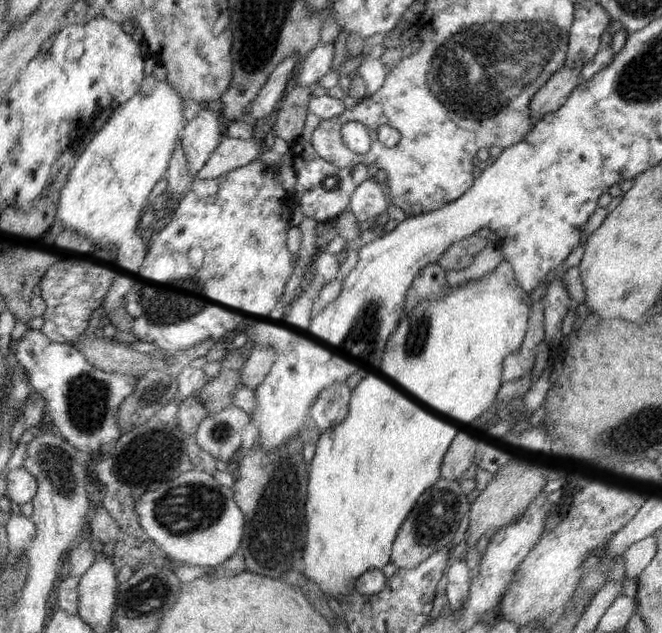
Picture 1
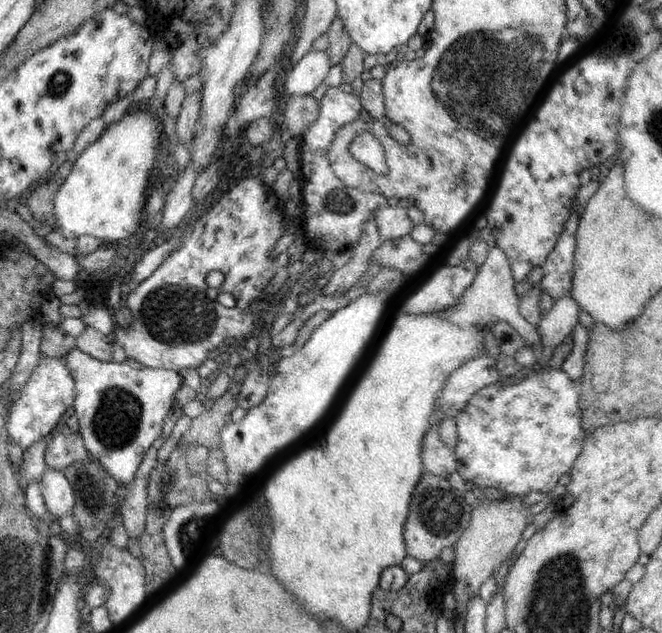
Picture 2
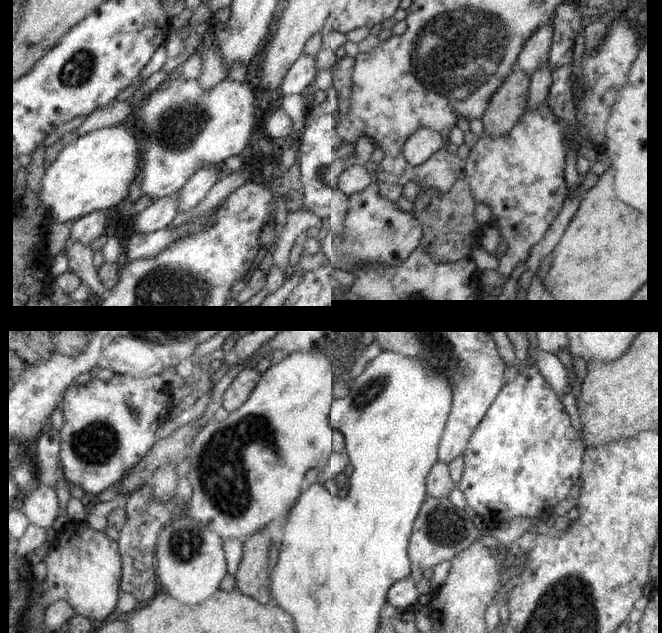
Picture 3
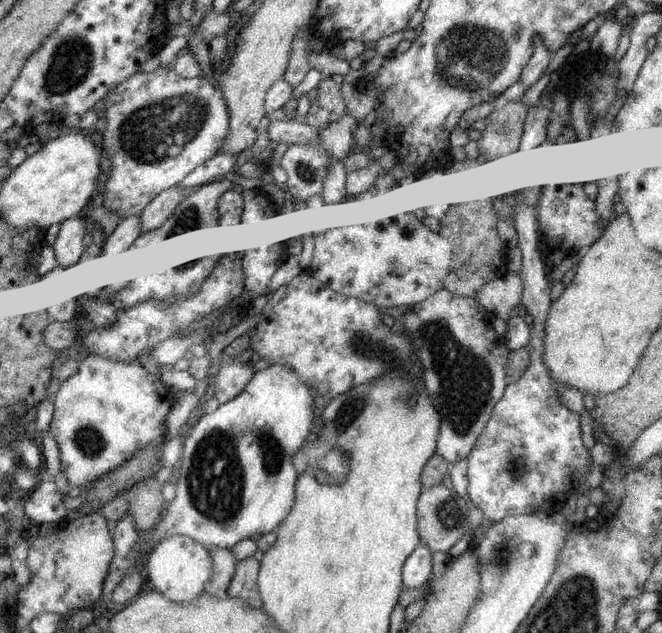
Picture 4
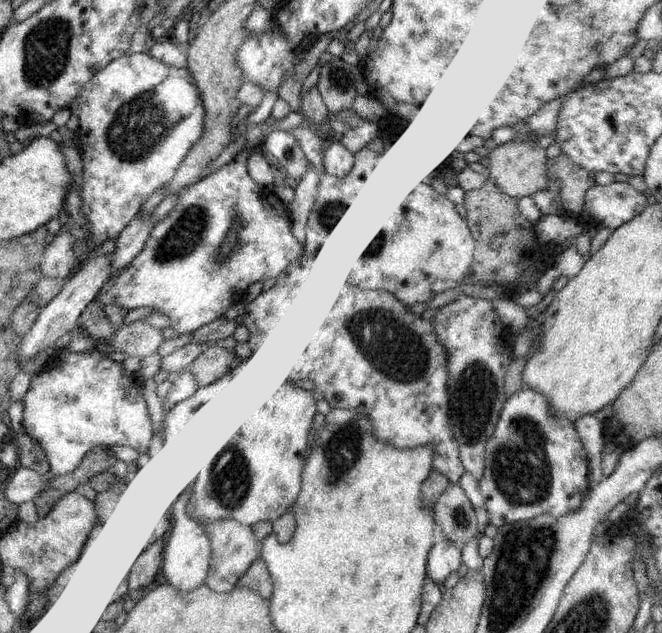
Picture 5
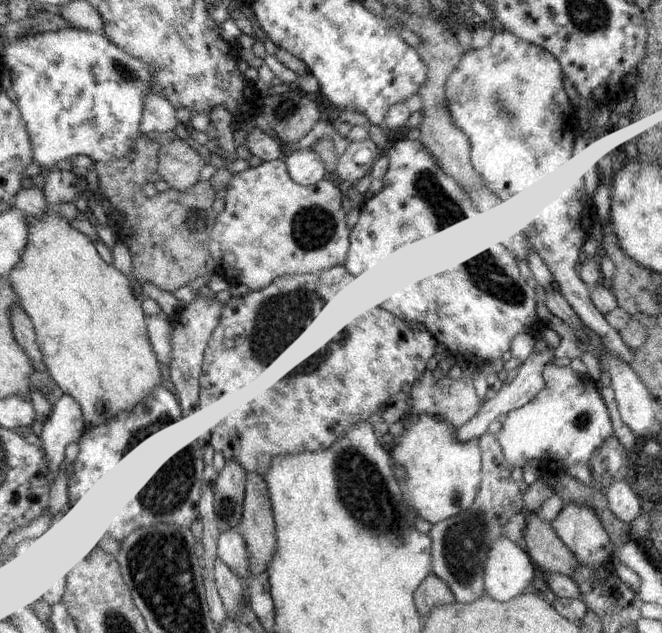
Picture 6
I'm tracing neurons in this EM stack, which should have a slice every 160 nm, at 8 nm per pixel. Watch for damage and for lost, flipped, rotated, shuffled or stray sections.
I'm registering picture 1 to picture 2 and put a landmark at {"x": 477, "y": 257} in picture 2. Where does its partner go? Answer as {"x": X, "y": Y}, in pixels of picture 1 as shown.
{"x": 481, "y": 272}

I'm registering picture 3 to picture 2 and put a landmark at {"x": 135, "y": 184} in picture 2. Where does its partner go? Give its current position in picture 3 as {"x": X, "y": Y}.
{"x": 145, "y": 156}

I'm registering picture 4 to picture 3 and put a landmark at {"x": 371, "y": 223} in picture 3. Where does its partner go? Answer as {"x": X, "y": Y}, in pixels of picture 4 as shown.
{"x": 388, "y": 250}

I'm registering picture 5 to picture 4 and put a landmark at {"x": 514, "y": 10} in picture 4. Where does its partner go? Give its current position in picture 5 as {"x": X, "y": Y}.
{"x": 539, "y": 45}

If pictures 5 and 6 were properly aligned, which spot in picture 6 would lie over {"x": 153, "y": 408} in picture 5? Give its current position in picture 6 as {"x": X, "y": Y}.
{"x": 500, "y": 430}

